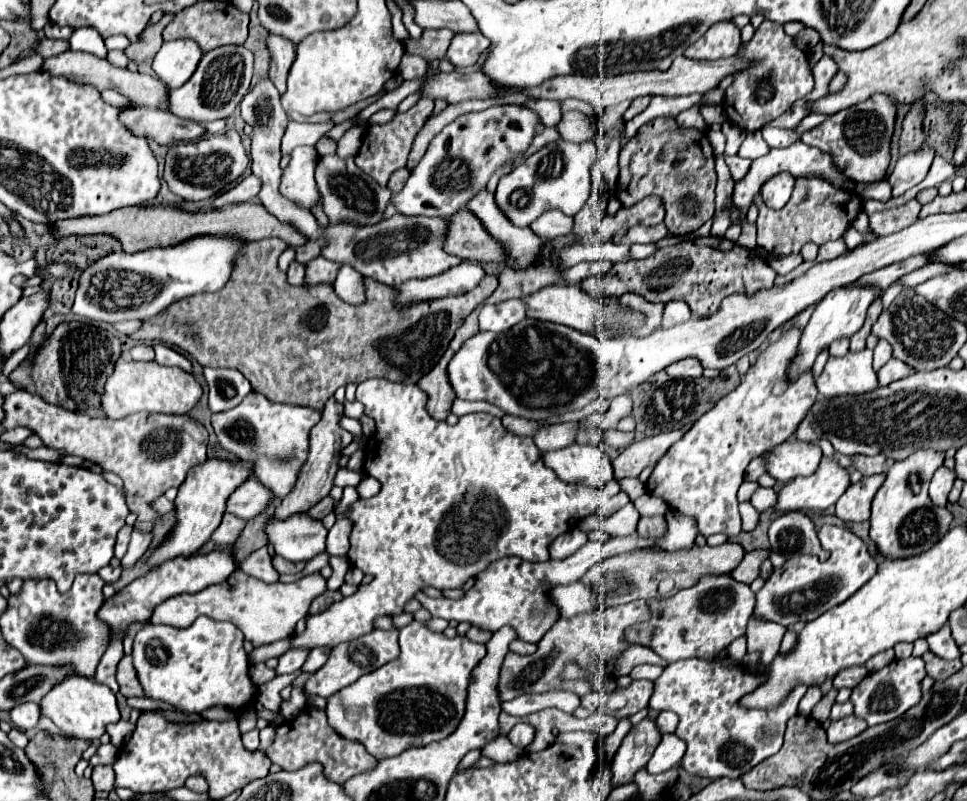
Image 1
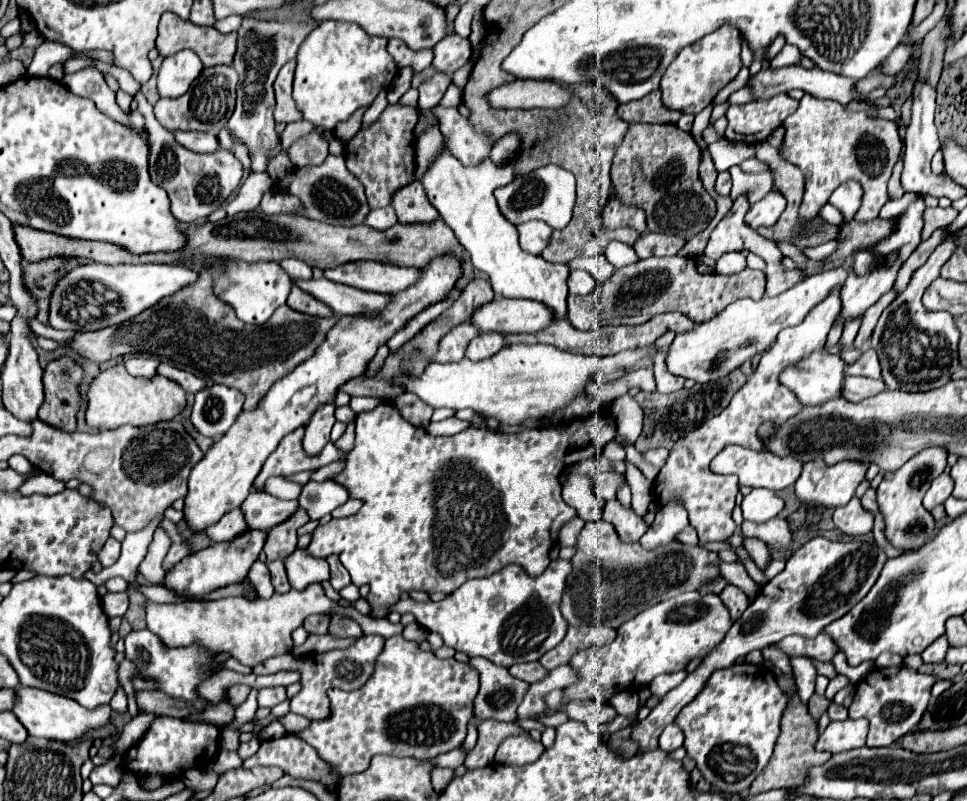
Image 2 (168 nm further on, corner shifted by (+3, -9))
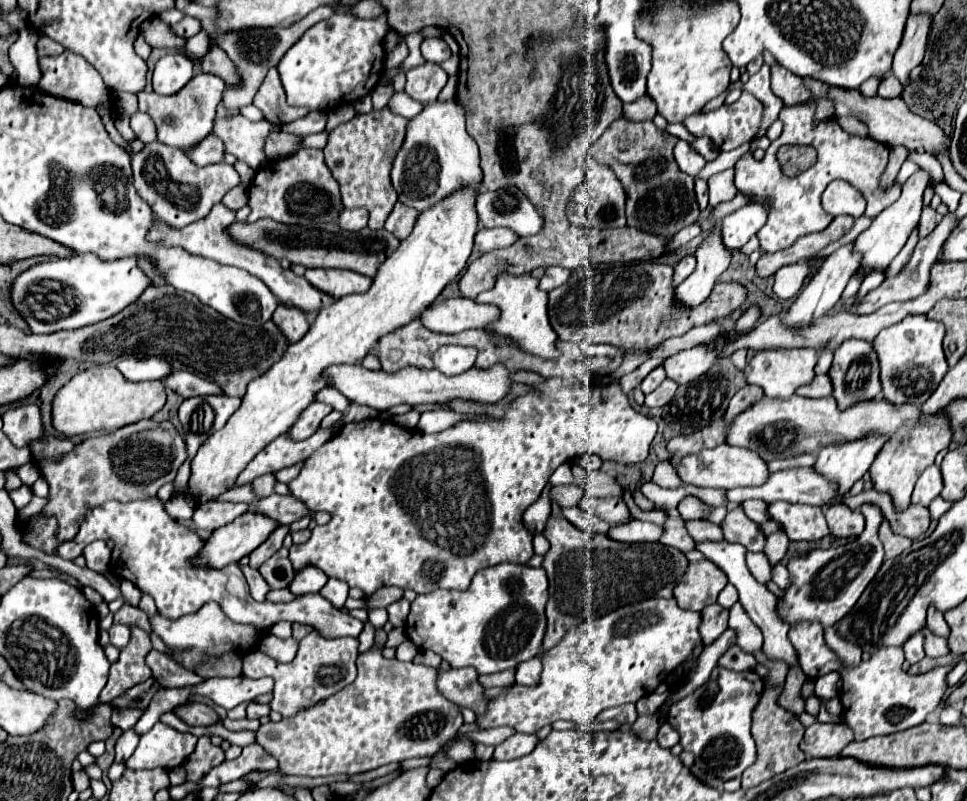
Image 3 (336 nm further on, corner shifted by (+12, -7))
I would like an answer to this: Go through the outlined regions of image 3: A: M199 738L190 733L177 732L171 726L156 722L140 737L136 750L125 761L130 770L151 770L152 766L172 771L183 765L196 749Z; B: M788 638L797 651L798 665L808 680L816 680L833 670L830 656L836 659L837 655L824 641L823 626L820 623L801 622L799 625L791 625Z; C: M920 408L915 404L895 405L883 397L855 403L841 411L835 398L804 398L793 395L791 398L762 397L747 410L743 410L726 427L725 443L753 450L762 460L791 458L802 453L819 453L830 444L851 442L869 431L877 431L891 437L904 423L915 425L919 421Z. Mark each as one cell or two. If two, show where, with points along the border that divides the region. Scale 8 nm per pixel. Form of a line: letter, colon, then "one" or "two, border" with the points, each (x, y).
A: one
B: one
C: one

